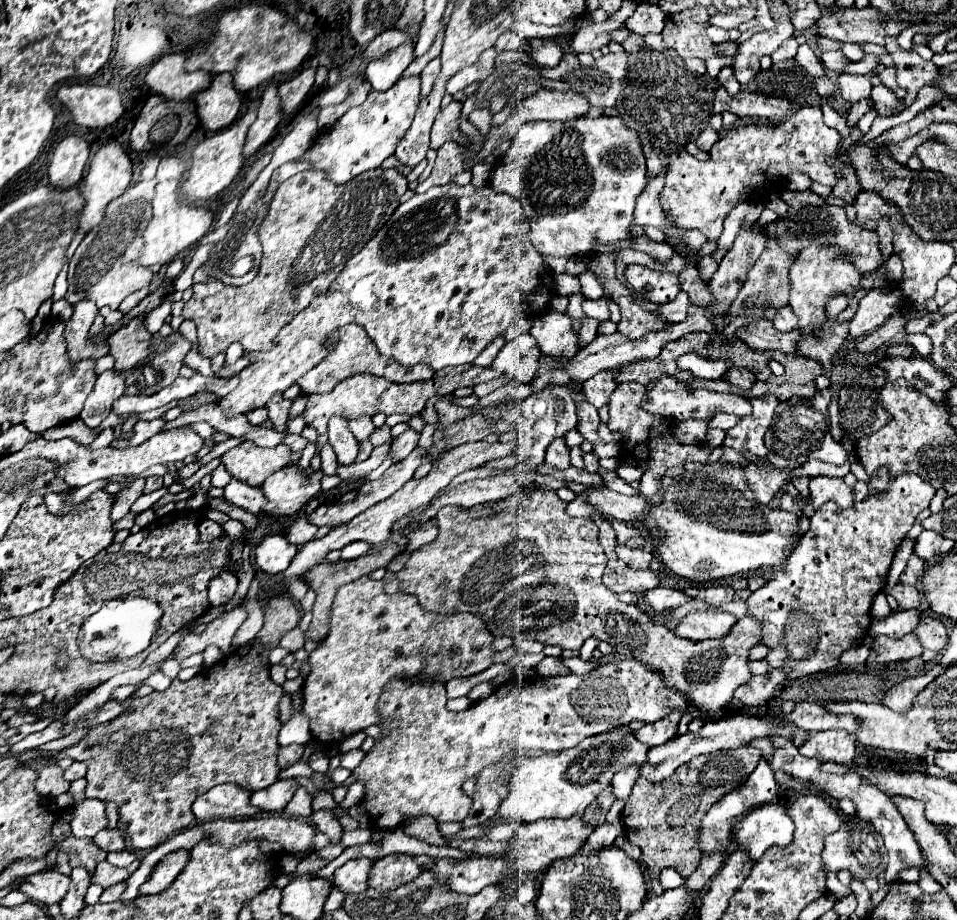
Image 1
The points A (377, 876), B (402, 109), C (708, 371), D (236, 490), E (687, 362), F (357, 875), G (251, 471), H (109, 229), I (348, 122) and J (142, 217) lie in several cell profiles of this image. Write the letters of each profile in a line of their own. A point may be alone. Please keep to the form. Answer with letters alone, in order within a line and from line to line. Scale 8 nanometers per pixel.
A
B I
C E
D
F
G
H J

